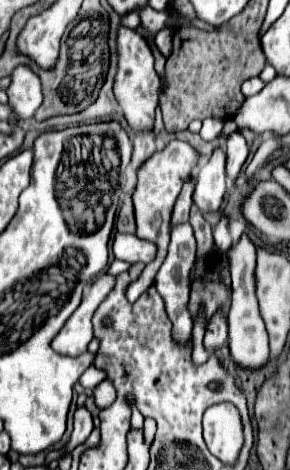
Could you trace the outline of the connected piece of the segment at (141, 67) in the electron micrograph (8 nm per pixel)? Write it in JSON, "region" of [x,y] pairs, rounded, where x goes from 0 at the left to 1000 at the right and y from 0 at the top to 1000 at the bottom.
{"region":[[[414,60],[407,64],[407,157],[400,157],[400,179],[393,179],[393,200],[400,213],[448,264],[448,272],[497,281],[524,277],[531,268],[531,234],[545,221],[545,187],[552,187],[552,162],[534,149],[534,126],[510,102],[510,89],[497,77],[483,77],[469,64],[448,60]]]}

